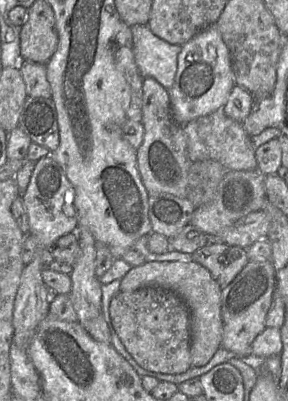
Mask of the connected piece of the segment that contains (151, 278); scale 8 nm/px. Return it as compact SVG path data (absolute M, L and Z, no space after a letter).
M192 260L190 262L146 262L141 266L133 267L121 279L120 291L131 292L150 286L169 290L185 302L191 315L191 364L192 367L206 365L222 346L222 288L205 267Z

